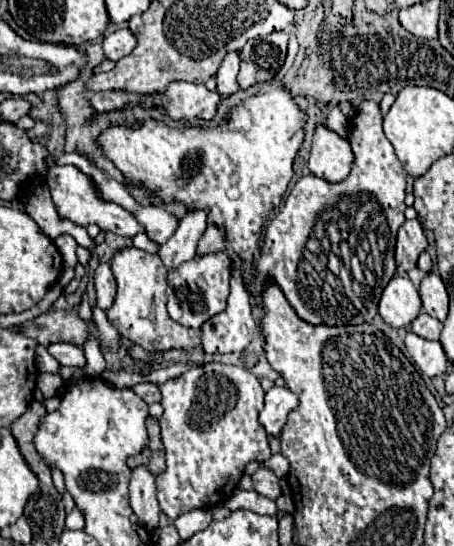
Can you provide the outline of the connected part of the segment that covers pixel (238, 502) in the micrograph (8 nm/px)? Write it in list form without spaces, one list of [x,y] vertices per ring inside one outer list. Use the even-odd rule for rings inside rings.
[[[237,489],[233,493],[233,497],[225,503],[225,507],[231,509],[231,511],[249,509],[249,511],[255,511],[259,515],[277,515],[275,501],[259,495],[257,491],[241,491],[241,489]]]

